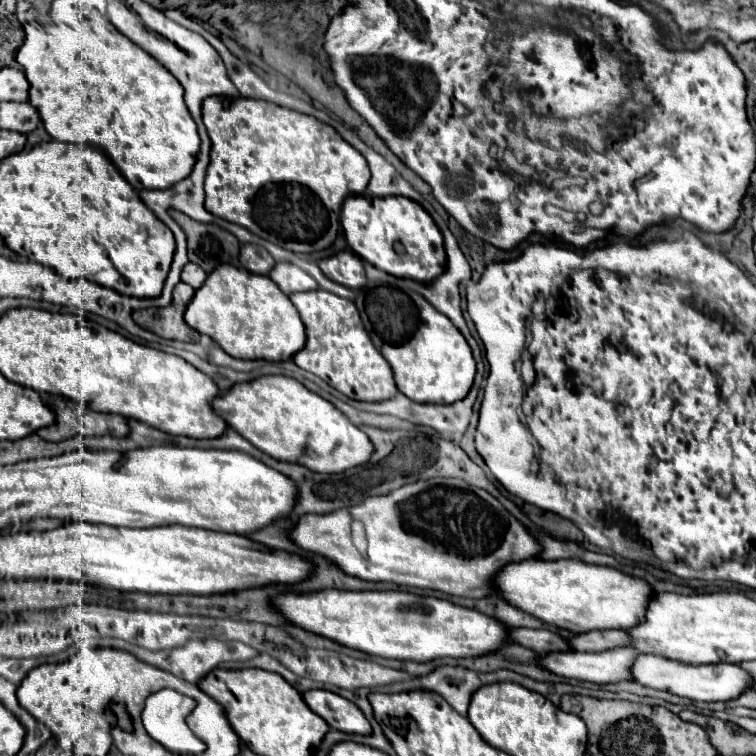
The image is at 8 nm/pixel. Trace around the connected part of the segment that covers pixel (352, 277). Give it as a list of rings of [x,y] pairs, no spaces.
[[[342,250],[334,256],[328,256],[320,260],[320,270],[334,282],[348,286],[348,288],[362,288],[366,284],[366,274],[360,256],[356,256],[352,250]]]

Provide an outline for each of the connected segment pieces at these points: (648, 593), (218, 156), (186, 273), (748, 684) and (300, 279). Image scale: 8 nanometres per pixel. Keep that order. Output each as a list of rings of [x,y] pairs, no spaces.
[[[530,558],[520,564],[508,564],[494,582],[500,590],[498,594],[512,606],[572,632],[634,628],[644,622],[648,604],[654,596],[654,590],[646,580],[624,574],[612,566],[588,564],[582,560]]]
[[[210,96],[202,104],[202,118],[212,140],[210,164],[204,180],[208,212],[240,224],[274,244],[308,242],[314,244],[314,250],[324,250],[334,242],[344,198],[364,194],[370,180],[368,164],[360,152],[356,152],[350,144],[344,144],[332,126],[268,100]]]
[[[188,262],[182,268],[182,282],[192,284],[192,288],[200,288],[204,284],[204,280],[206,280],[206,272],[198,264],[190,264]]]
[[[640,654],[640,658],[636,660],[634,668],[632,668],[632,680],[654,688],[654,690],[666,690],[696,702],[728,702],[728,700],[736,700],[738,696],[744,694],[744,690],[750,690],[754,686],[752,676],[748,676],[748,672],[744,672],[740,666],[736,664],[680,664],[676,660],[668,660],[662,656],[648,656],[648,654]]]
[[[288,262],[276,264],[268,276],[288,296],[294,294],[294,292],[300,292],[300,290],[316,290],[318,288],[316,280],[310,274],[306,274],[302,268],[294,266],[294,264],[288,264]]]

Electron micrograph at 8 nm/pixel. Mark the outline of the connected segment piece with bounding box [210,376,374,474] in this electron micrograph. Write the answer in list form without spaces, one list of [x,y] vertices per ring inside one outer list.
[[[260,376],[252,382],[234,384],[224,396],[214,398],[210,406],[258,450],[282,462],[302,464],[314,472],[344,472],[368,462],[374,450],[368,436],[338,408],[288,376]]]

